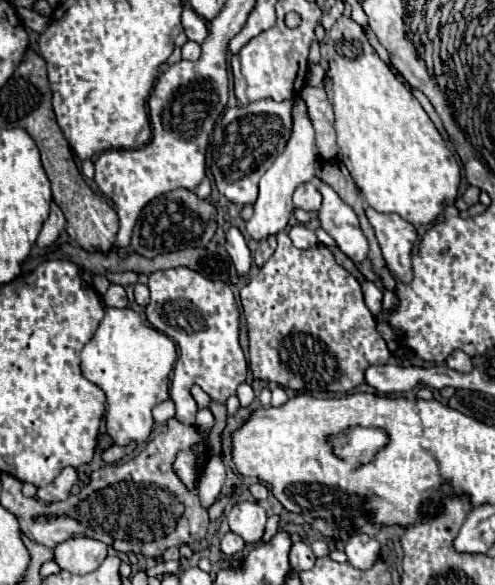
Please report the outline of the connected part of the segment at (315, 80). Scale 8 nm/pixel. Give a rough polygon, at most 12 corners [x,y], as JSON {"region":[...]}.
{"region":[[320,64],[309,68],[306,83],[323,87],[325,71]]}

